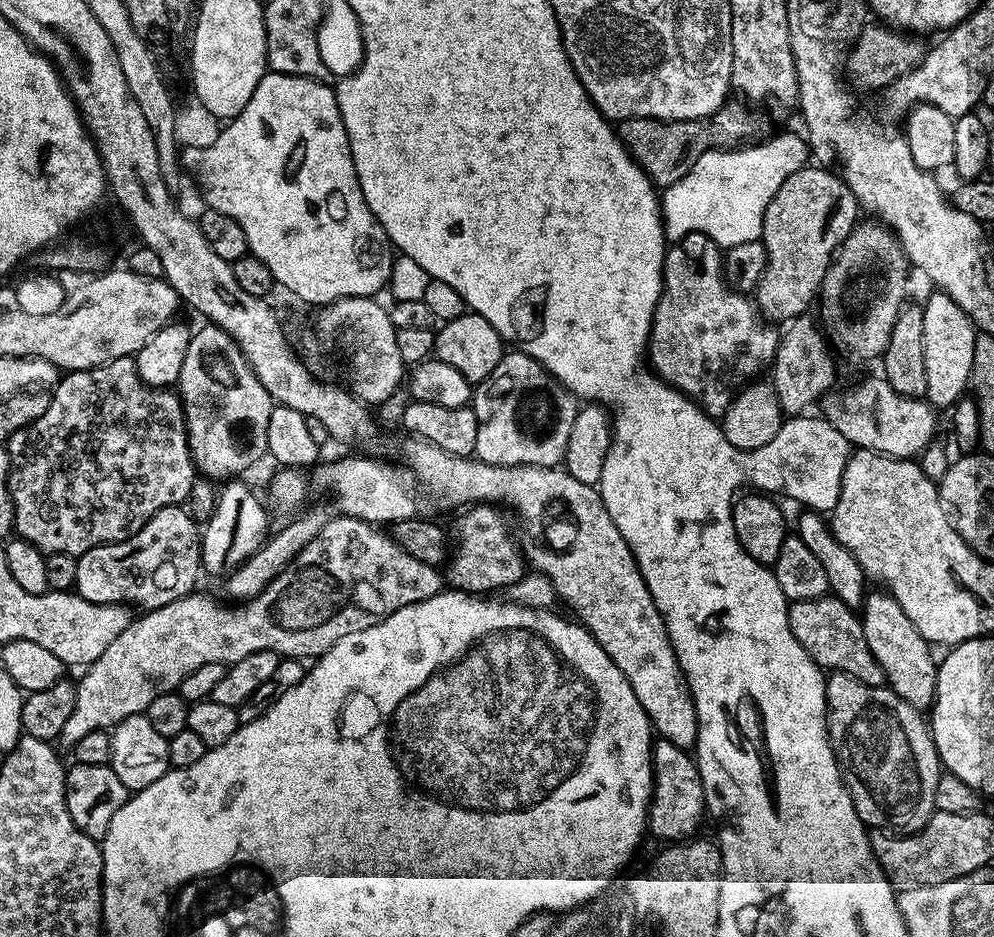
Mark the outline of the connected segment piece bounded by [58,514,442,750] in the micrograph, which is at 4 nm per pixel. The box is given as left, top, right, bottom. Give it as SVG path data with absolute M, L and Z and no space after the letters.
M333 515L328 524L322 526L318 538L314 538L314 542L310 542L310 546L306 546L306 550L302 550L302 554L298 554L298 558L294 558L294 562L290 562L290 566L286 566L286 570L282 570L282 574L278 574L278 578L274 578L274 582L270 582L270 586L266 586L266 590L262 590L262 594L258 594L254 599L247 602L219 604L214 597L207 596L206 593L200 592L201 590L193 590L189 596L184 596L181 600L175 600L161 608L154 608L145 611L140 616L137 615L132 624L126 626L126 630L122 630L122 634L118 634L118 638L114 638L114 642L110 642L110 646L106 646L106 651L98 654L96 661L83 669L84 677L76 684L76 709L70 713L70 719L66 721L66 726L62 726L62 734L58 737L59 743L64 743L65 749L70 750L80 739L86 738L86 734L90 734L94 730L111 730L126 718L147 713L150 702L154 702L154 698L158 698L158 694L177 691L183 680L190 674L194 674L194 670L198 670L198 666L206 666L206 662L222 662L225 666L237 664L242 662L242 658L250 658L250 654L262 650L270 650L281 658L309 658L308 656L318 658L323 652L330 650L330 646L334 646L342 638L346 638L346 634L354 634L354 630L366 630L366 626L374 626L380 620L385 620L390 614L394 614L394 610L398 610L402 606L410 606L414 602L422 602L441 592L442 576L441 573L440 576L438 573L440 572L435 567L426 565L424 562L418 561L417 558L412 558L383 527L367 524L353 516Z

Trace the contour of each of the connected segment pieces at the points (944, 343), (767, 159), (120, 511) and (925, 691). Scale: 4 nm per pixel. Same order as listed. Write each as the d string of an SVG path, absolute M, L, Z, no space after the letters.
M939 290L933 293L922 304L922 346L926 350L926 394L923 399L937 410L948 410L969 391L978 330L954 298Z
M784 132L763 142L739 148L719 148L702 154L702 158L698 158L678 182L663 189L665 237L675 242L691 232L701 232L724 250L742 246L742 242L760 240L770 198L778 194L778 186L782 186L790 174L809 163L808 141L797 132Z
M123 356L117 360L112 360L108 364L103 364L101 368L87 368L81 372L68 372L55 385L51 393L52 401L42 414L30 426L18 430L6 442L8 453L10 454L10 498L14 502L14 518L16 519L15 535L21 540L33 544L39 552L54 554L70 554L80 557L83 552L90 550L99 544L113 544L115 540L125 540L128 536L138 534L154 514L163 508L180 506L185 503L198 479L198 469L192 463L192 451L188 445L188 427L184 421L184 405L180 403L180 397L175 391L168 388L152 388L141 378L135 359L131 356Z
M887 590L869 591L862 605L862 623L866 634L866 646L870 646L870 654L882 666L882 674L887 687L892 689L902 702L910 702L910 706L921 710L932 707L932 699L936 696L937 657L932 657L933 645L929 644L922 634L906 618L906 610L898 606L898 602Z

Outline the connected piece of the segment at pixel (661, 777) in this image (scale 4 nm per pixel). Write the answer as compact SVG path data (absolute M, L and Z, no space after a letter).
M657 739L652 746L652 801L648 803L647 831L652 832L664 842L683 842L693 839L700 828L700 823L706 820L704 807L704 791L702 790L702 778L696 765L693 753L687 748L674 746L674 742Z

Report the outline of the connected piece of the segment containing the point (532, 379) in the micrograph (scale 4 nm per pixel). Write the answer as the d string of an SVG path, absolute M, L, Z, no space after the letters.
M508 350L488 377L475 385L470 407L478 418L475 459L498 466L554 468L566 454L578 400L534 358Z

